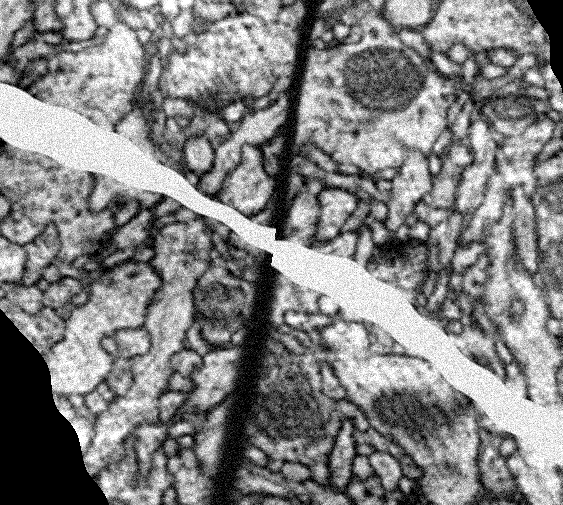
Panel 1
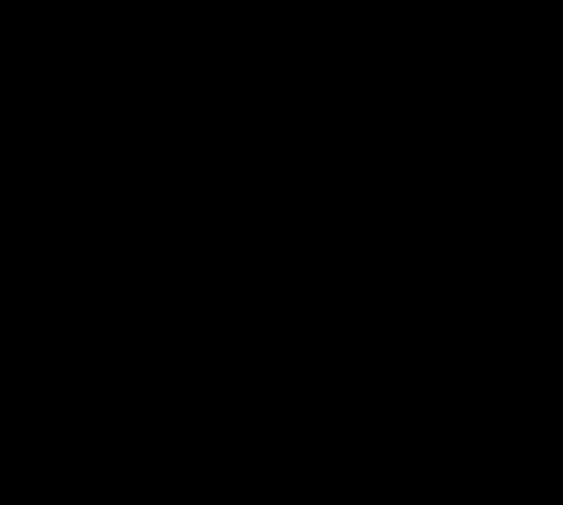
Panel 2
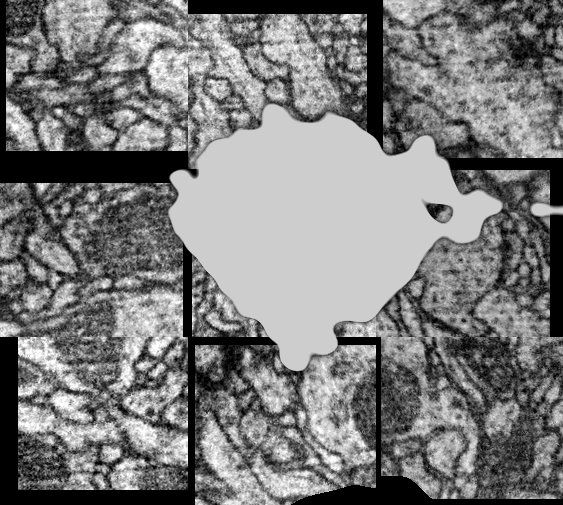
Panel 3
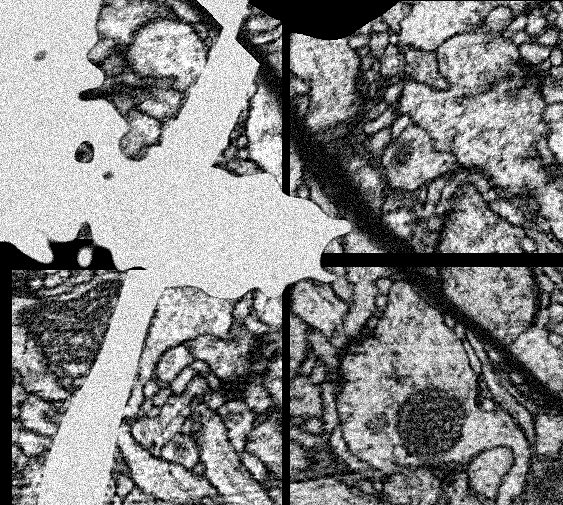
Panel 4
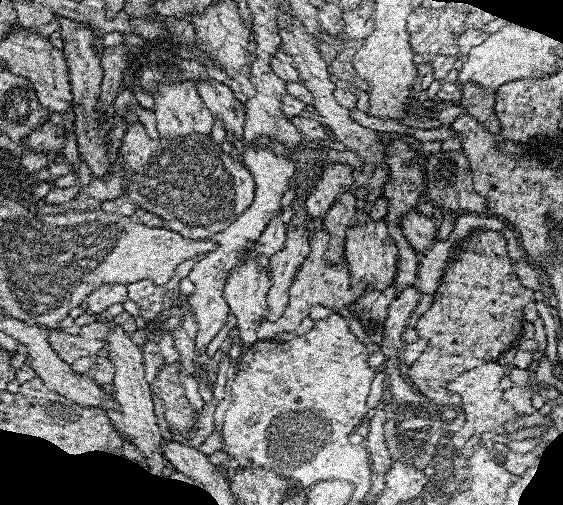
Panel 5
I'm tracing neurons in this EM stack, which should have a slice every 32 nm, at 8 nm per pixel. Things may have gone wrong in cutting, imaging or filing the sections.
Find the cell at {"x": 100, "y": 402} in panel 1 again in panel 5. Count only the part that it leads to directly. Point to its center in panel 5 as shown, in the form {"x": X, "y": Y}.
{"x": 328, "y": 19}

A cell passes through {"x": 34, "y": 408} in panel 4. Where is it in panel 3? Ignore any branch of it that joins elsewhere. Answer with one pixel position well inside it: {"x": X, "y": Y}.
{"x": 74, "y": 407}

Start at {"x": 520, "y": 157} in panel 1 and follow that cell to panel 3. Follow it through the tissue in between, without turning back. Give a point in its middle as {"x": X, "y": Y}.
{"x": 245, "y": 494}

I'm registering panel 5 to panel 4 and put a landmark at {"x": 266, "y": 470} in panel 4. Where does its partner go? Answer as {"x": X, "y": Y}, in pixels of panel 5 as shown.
{"x": 164, "y": 411}

